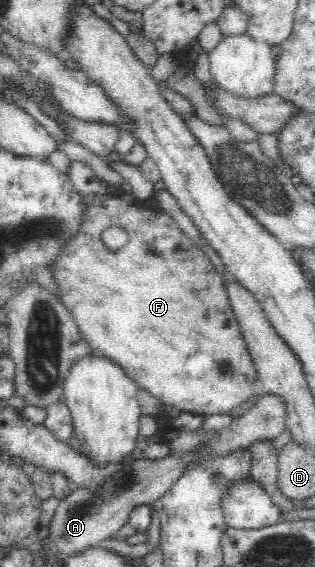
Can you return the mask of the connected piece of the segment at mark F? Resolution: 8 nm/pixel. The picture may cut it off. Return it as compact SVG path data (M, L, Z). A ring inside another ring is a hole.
M103 191L102 193L80 193L80 206L82 206L82 211L80 212L80 221L78 222L77 234L73 234L71 238L67 238L65 242L63 242L63 246L61 246L61 250L58 250L58 253L54 256L53 260L48 264L47 268L51 271L51 276L53 276L53 282L55 282L55 286L57 286L57 294L59 294L60 303L68 310L68 314L72 318L72 322L76 324L76 328L79 331L79 334L82 336L82 339L93 349L93 352L96 356L101 356L103 358L109 359L111 362L117 364L119 367L123 369L125 375L135 383L135 386L139 389L145 389L149 394L156 396L161 399L163 404L168 404L171 406L176 406L180 408L182 411L195 413L197 415L206 415L206 414L230 414L233 408L237 408L241 406L241 404L250 400L256 392L258 392L258 384L257 384L257 376L256 370L253 364L253 359L250 357L250 351L247 348L245 339L243 338L239 321L237 321L237 317L235 313L233 313L233 305L231 305L231 301L229 301L229 291L227 291L227 285L225 285L225 279L223 279L223 274L217 272L217 270L213 267L211 260L204 253L203 250L197 248L195 242L191 240L191 238L179 227L179 223L169 215L166 211L159 209L159 207L151 207L145 203L145 200L135 198L132 194L125 194L125 191L117 191L115 194L109 194L109 191ZM109 226L121 226L125 229L125 232L129 235L129 239L127 243L121 250L111 251L107 246L105 246L105 242L103 242L103 232L109 228Z

